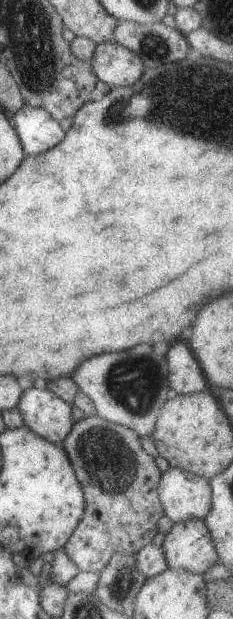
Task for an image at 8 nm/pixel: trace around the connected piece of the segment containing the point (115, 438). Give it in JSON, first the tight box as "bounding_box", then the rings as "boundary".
{"bounding_box":[61,415,164,573],"boundary":[[[94,415],[74,422],[61,446],[81,486],[85,502],[81,520],[64,547],[65,554],[77,566],[77,570],[99,573],[113,554],[119,552],[135,555],[145,544],[152,543],[153,536],[157,533],[157,521],[164,516],[157,488],[162,473],[157,469],[154,459],[141,448],[139,437],[129,428],[107,422]]]}

